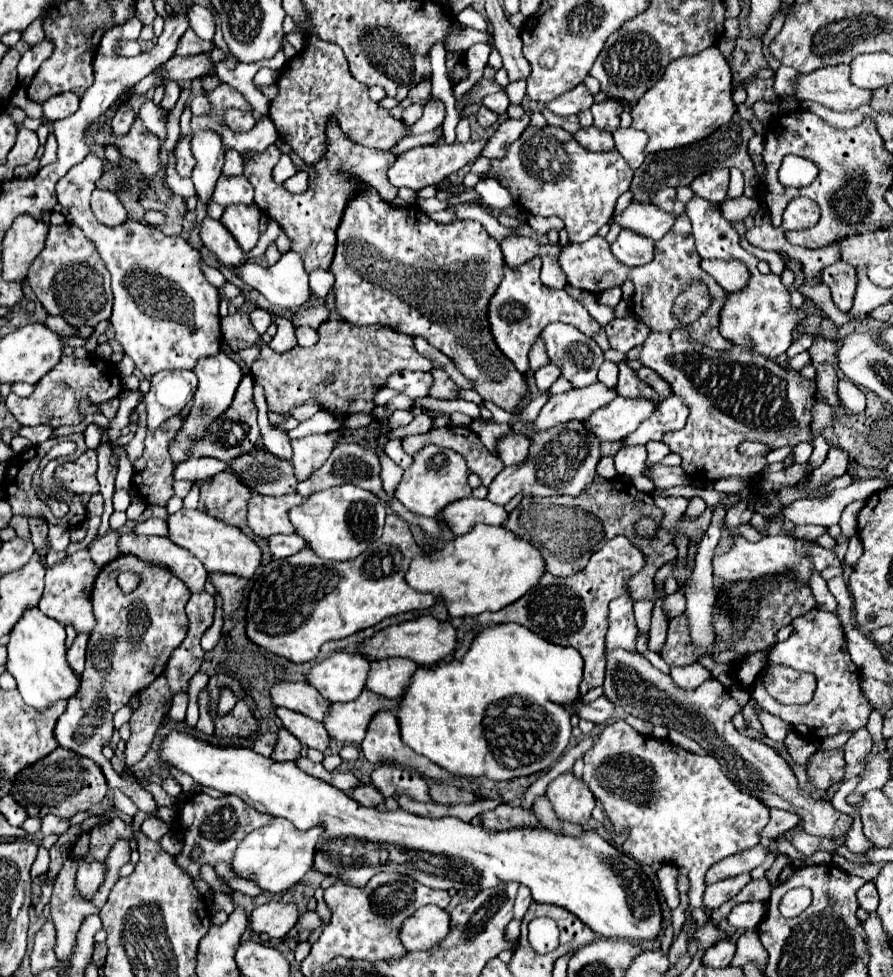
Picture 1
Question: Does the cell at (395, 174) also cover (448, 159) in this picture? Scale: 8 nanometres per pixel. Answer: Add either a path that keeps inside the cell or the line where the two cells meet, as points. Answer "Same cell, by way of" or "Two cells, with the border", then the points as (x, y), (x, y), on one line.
Same cell, by way of (421, 169)

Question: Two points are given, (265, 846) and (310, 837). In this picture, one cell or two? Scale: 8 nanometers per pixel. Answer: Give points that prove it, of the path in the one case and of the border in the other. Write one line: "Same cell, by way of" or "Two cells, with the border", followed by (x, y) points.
Same cell, by way of (272, 854)

